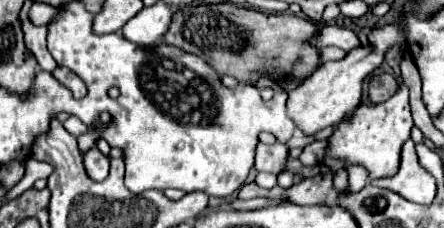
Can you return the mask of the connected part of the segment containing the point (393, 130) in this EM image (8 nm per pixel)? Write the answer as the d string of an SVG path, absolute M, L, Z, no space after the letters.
M400 85L398 93L392 95L388 101L378 105L360 105L350 121L340 121L334 135L328 139L328 155L336 159L344 159L346 167L350 163L360 163L368 169L370 179L390 177L396 173L400 163L400 149L406 139L410 139L412 129L412 115L408 105L408 87Z

